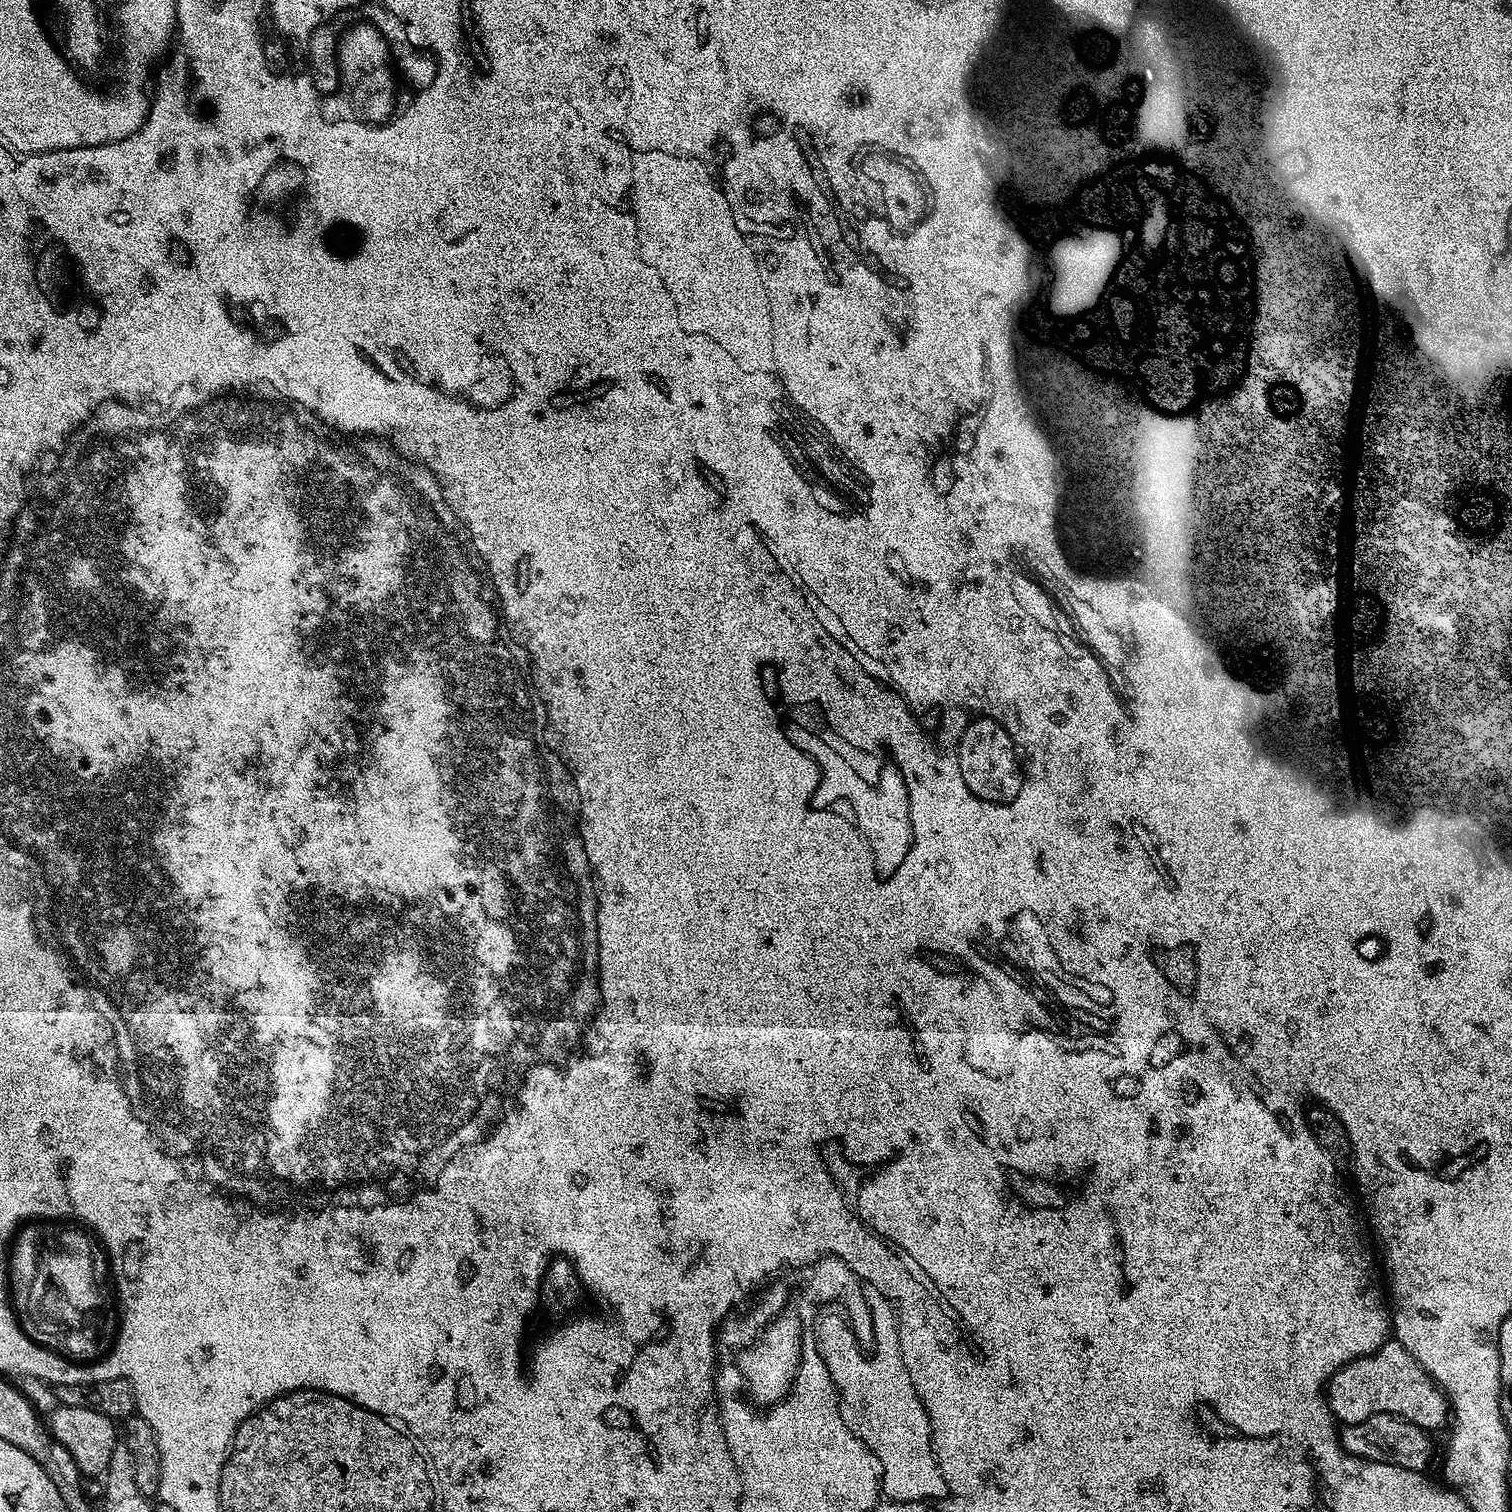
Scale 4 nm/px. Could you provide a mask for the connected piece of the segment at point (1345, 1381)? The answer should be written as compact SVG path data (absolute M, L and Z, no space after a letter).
M1395 1338L1369 1356L1360 1356L1336 1371L1326 1385L1326 1399L1333 1417L1344 1426L1366 1422L1366 1418L1383 1412L1400 1416L1425 1430L1440 1428L1443 1424L1445 1427L1450 1420L1448 1397Z

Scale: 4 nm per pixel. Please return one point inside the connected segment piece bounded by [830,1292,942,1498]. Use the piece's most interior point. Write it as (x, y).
(879, 1401)

